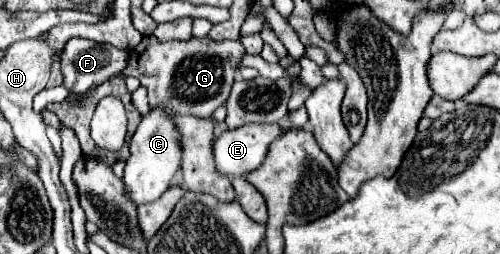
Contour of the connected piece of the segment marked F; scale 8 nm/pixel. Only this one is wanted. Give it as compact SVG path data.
M72 38L66 42L62 54L60 54L60 70L64 76L62 86L70 92L88 92L90 88L96 88L98 84L104 84L106 80L122 74L122 70L128 66L128 52L118 50L110 44L98 44L86 38Z

